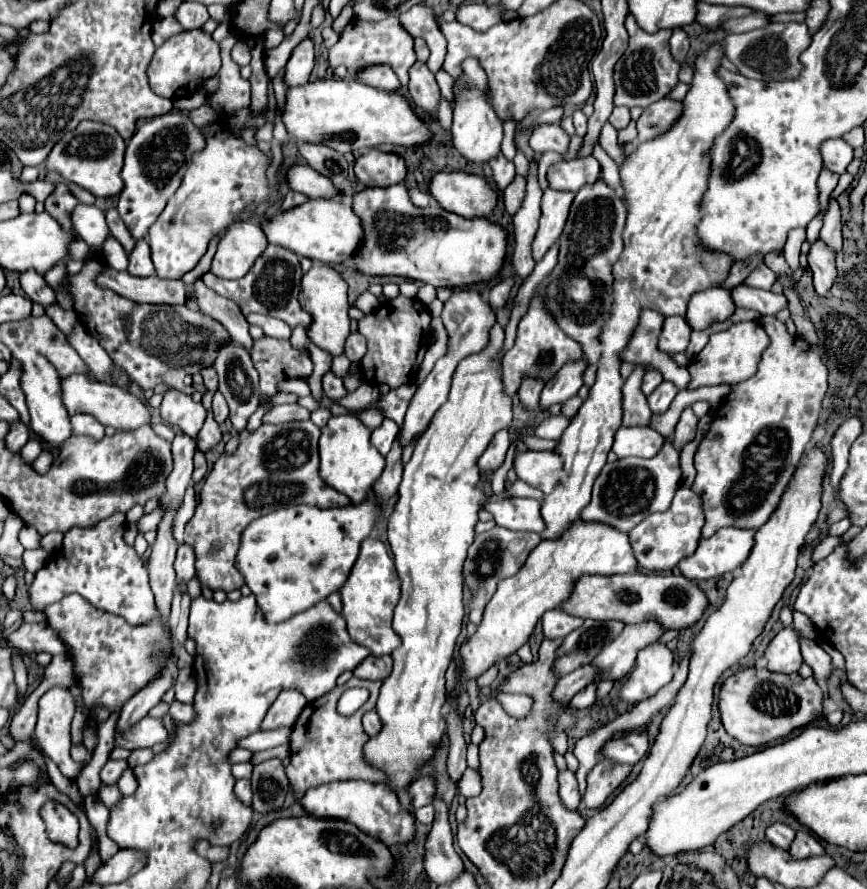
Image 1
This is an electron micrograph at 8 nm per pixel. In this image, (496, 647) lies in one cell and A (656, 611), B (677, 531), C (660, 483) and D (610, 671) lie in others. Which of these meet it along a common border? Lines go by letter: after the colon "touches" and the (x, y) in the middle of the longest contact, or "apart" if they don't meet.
A: touches (593, 574)
B: touches (632, 550)
C: touches (605, 523)
D: apart

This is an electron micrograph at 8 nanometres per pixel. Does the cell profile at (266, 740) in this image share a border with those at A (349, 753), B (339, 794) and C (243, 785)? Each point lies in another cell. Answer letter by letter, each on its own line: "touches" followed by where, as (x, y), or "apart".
A: touches (290, 734)
B: apart
C: apart

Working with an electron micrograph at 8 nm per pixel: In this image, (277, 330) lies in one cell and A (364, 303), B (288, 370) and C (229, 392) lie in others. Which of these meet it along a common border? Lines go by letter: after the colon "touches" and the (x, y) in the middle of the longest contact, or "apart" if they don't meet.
A: apart
B: touches (275, 337)
C: apart

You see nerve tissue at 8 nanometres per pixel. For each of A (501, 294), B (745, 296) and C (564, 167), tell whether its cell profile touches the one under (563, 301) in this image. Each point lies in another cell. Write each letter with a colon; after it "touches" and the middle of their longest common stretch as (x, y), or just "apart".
A: apart
B: apart
C: touches (586, 183)

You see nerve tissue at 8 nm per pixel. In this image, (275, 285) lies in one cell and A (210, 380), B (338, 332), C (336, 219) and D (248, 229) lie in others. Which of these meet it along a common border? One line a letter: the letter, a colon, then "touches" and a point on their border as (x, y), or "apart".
A: apart
B: touches (300, 303)
C: touches (286, 248)
D: touches (241, 276)

